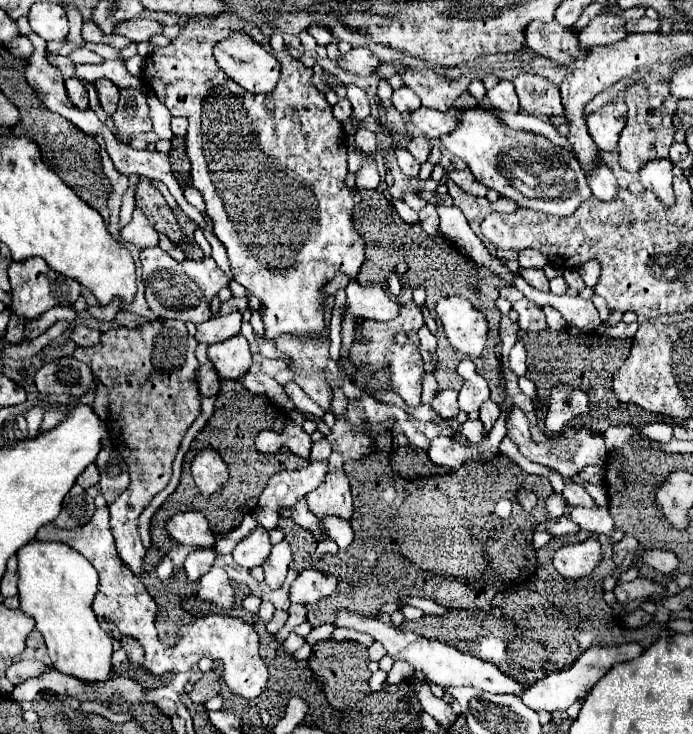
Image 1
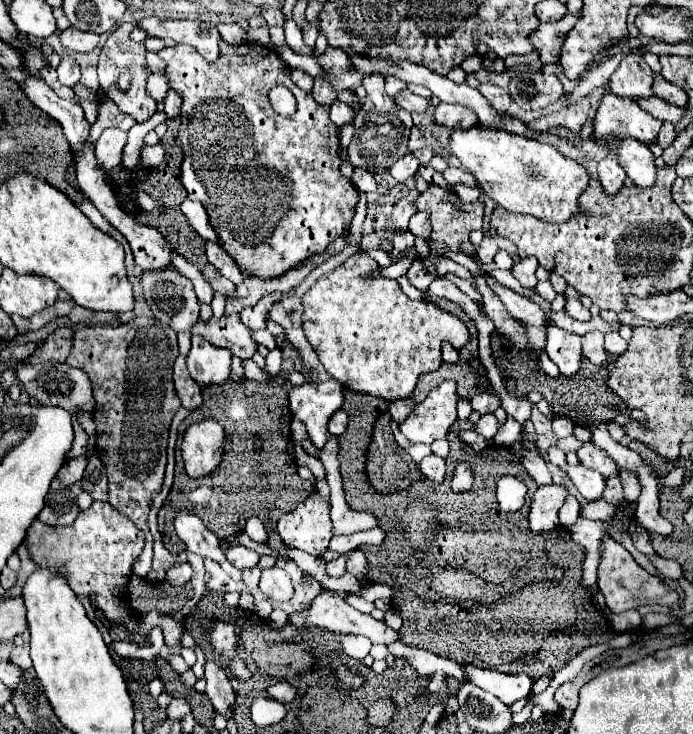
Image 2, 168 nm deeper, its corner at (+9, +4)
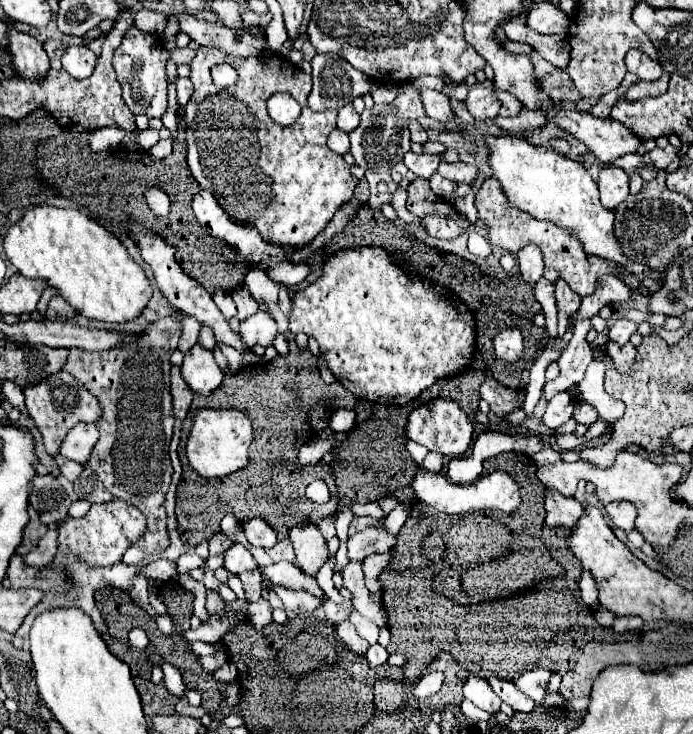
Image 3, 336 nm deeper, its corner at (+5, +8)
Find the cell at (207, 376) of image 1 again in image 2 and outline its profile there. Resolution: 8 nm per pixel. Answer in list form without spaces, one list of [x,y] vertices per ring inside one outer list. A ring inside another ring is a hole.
[[[179,356],[175,360],[175,366],[173,366],[173,380],[175,380],[175,390],[181,398],[181,404],[183,408],[189,408],[189,410],[195,410],[203,396],[201,396],[201,386],[189,376],[187,372],[187,364],[185,364],[185,356]]]

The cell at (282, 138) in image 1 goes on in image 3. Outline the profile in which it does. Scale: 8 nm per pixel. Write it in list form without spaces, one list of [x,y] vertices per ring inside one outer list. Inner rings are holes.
[[[199,48],[197,56],[191,62],[191,82],[195,84],[195,94],[183,108],[185,120],[185,134],[187,134],[187,162],[189,168],[199,182],[201,188],[211,190],[213,196],[223,204],[223,210],[237,222],[253,224],[263,240],[279,242],[289,246],[303,246],[309,244],[333,218],[343,202],[353,196],[357,180],[349,174],[349,164],[343,156],[331,152],[327,148],[327,136],[335,130],[337,112],[313,112],[307,106],[307,96],[311,92],[311,76],[303,74],[291,60],[269,54],[269,56],[253,56],[253,58],[237,58],[215,48]],[[227,62],[239,74],[237,84],[219,88],[211,80],[211,66]],[[275,92],[287,92],[303,106],[303,118],[299,118],[293,126],[279,126],[267,114],[267,98]],[[247,184],[263,184],[267,188],[267,204],[263,204],[263,192],[259,196],[247,196],[243,188]]]

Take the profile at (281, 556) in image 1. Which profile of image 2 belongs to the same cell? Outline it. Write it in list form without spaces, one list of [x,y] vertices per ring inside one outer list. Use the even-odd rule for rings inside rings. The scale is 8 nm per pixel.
[[[277,566],[261,570],[259,588],[271,600],[289,600],[293,596],[293,584],[291,584],[289,576],[285,574],[285,570],[281,570]]]

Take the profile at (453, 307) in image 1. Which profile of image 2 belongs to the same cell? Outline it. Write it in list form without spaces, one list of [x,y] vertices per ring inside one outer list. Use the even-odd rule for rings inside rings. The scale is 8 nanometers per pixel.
[[[353,254],[335,272],[323,276],[303,296],[303,328],[325,370],[343,386],[383,400],[409,398],[419,374],[441,366],[441,344],[449,342],[459,350],[471,336],[459,316],[424,299],[410,299],[397,280],[361,278],[375,266],[377,262],[367,254]]]

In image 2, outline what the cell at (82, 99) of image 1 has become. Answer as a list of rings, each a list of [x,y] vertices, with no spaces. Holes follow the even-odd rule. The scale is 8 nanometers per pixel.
[[[65,56],[61,60],[61,64],[57,68],[57,74],[59,74],[59,82],[69,86],[69,88],[73,88],[79,82],[79,78],[81,78],[81,70],[79,70],[77,62],[73,58],[69,58],[69,56]]]

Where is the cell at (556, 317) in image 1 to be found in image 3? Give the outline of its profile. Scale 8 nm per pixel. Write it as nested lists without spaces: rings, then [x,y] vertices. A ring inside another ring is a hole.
[[[589,318],[577,320],[575,334],[573,334],[571,342],[565,346],[565,350],[559,358],[561,374],[559,374],[557,380],[545,384],[545,394],[549,394],[549,398],[553,398],[555,392],[569,390],[583,380],[585,370],[587,370],[589,362],[593,360],[593,350],[589,346],[589,342],[585,340],[589,330],[591,330],[591,320]]]

